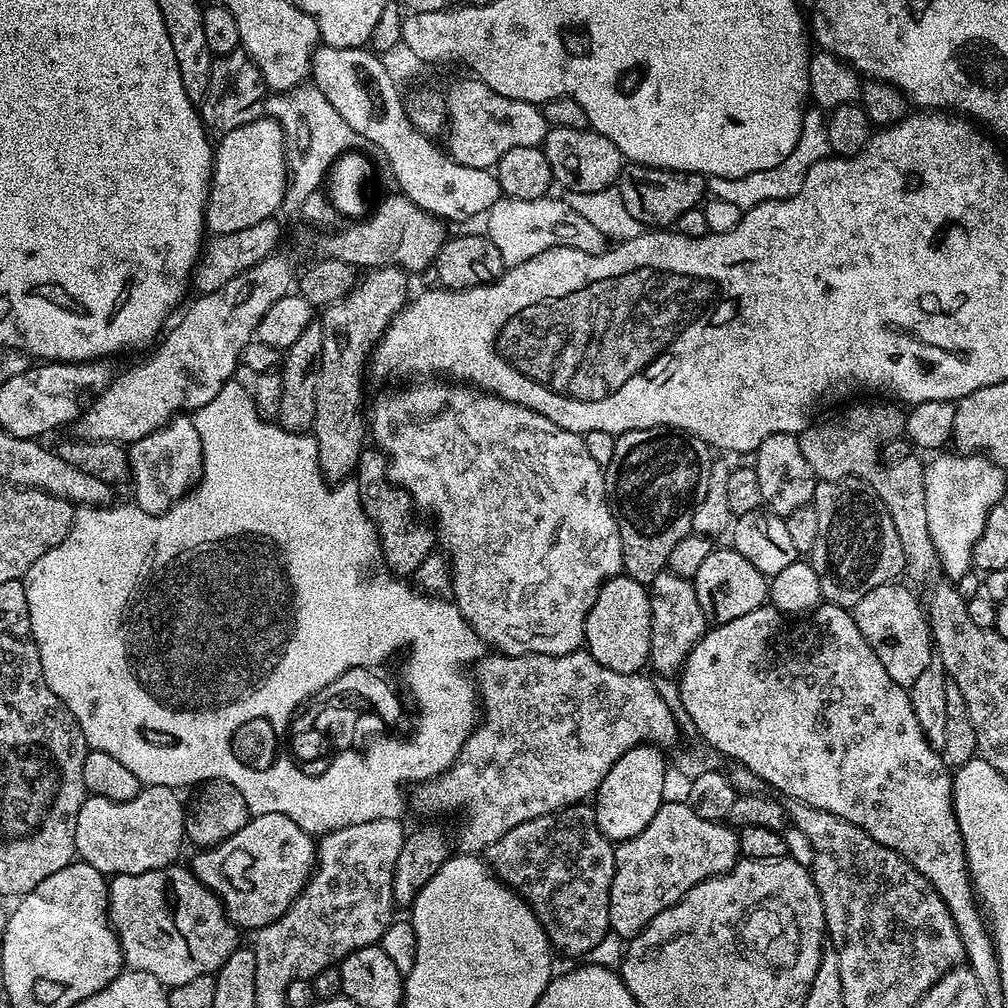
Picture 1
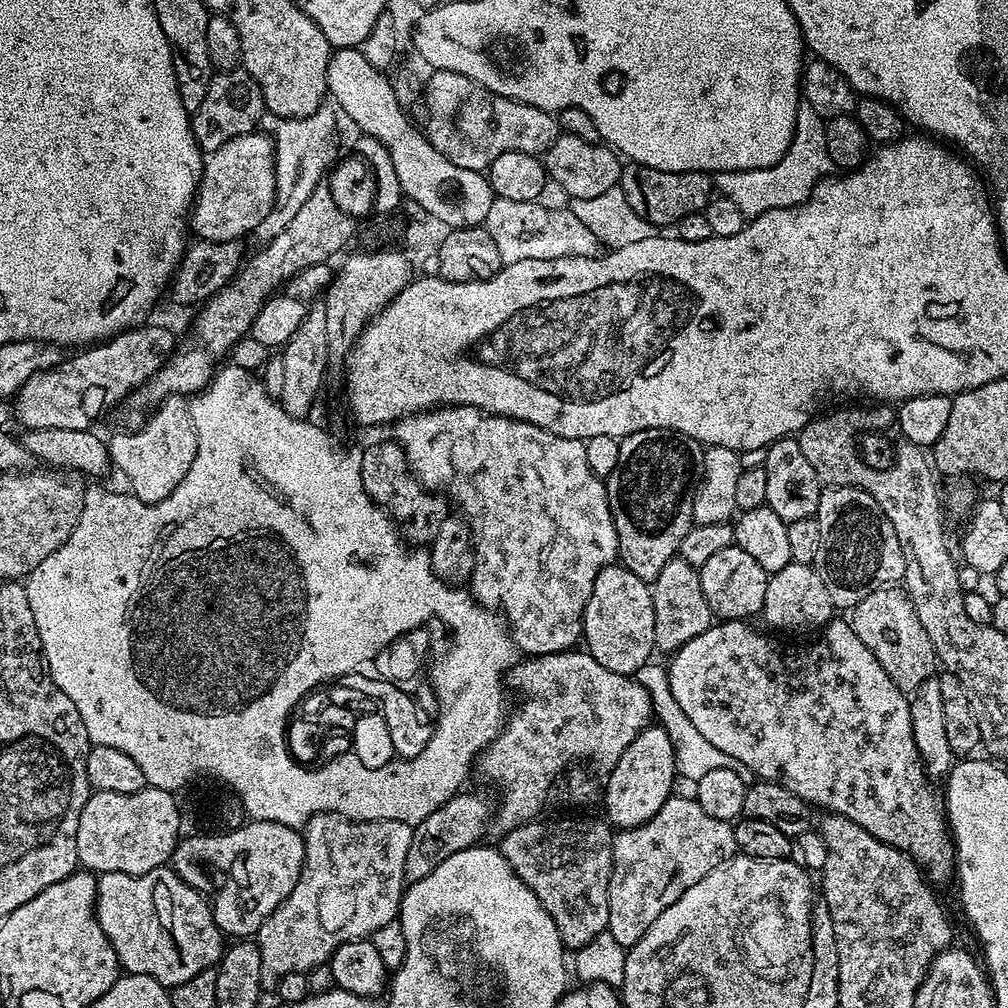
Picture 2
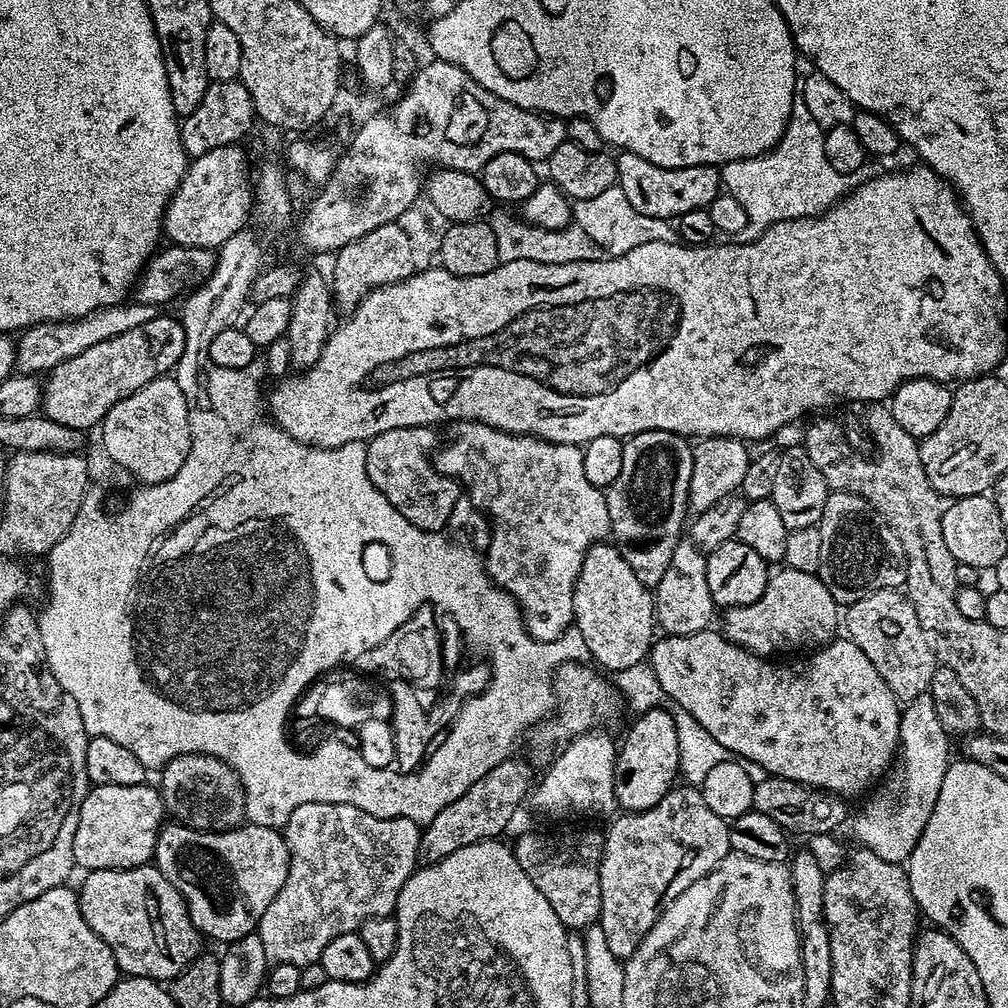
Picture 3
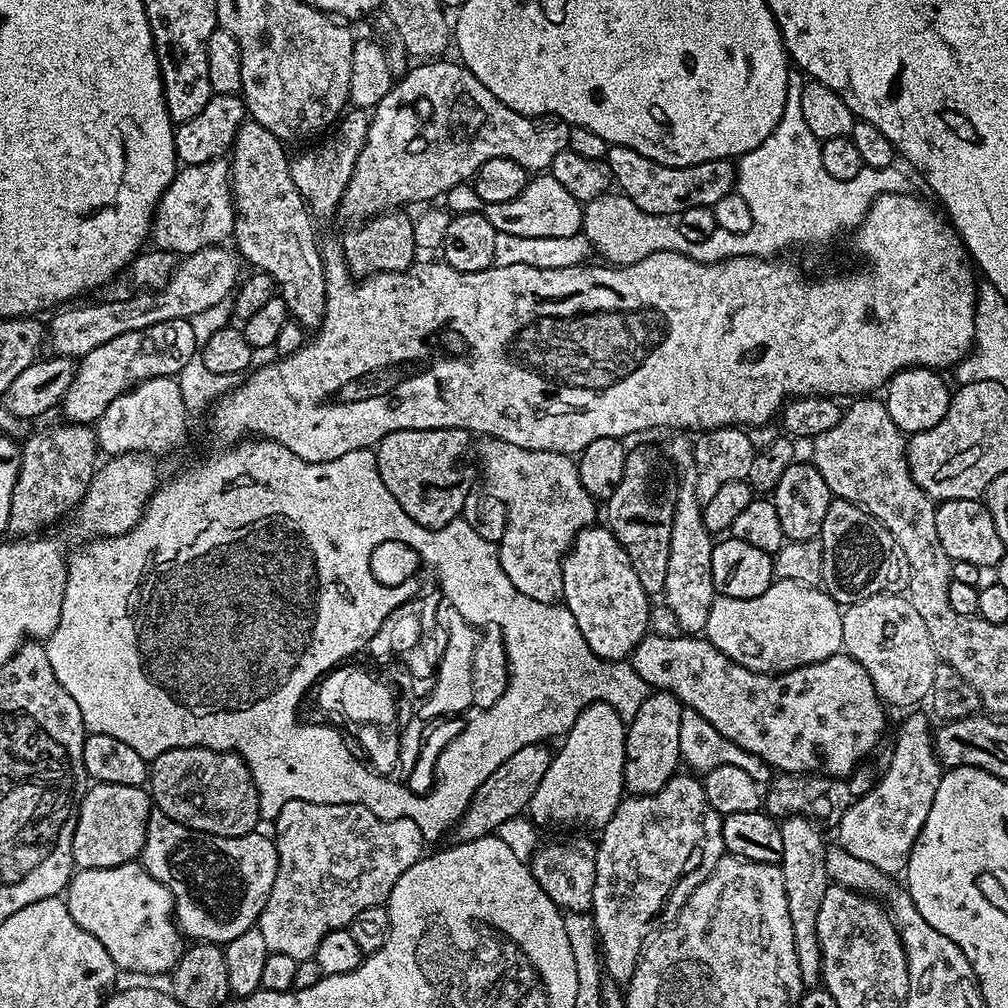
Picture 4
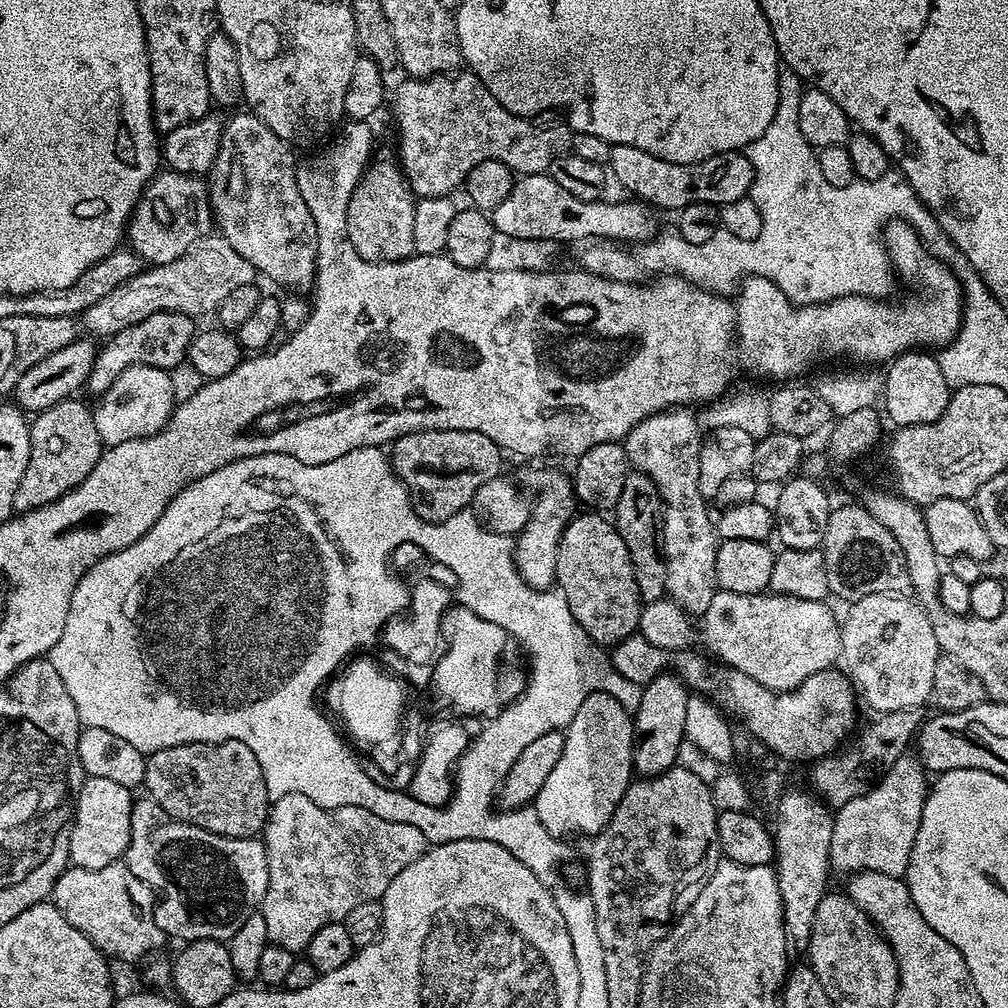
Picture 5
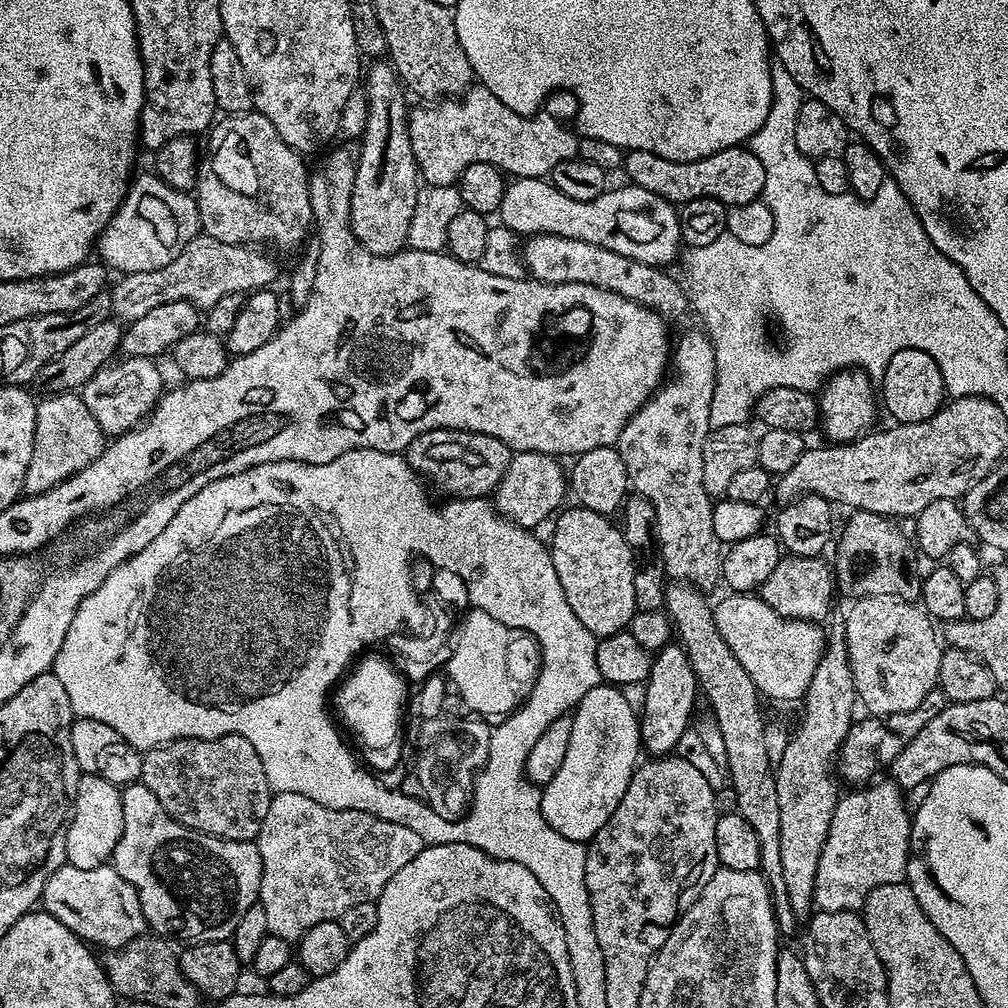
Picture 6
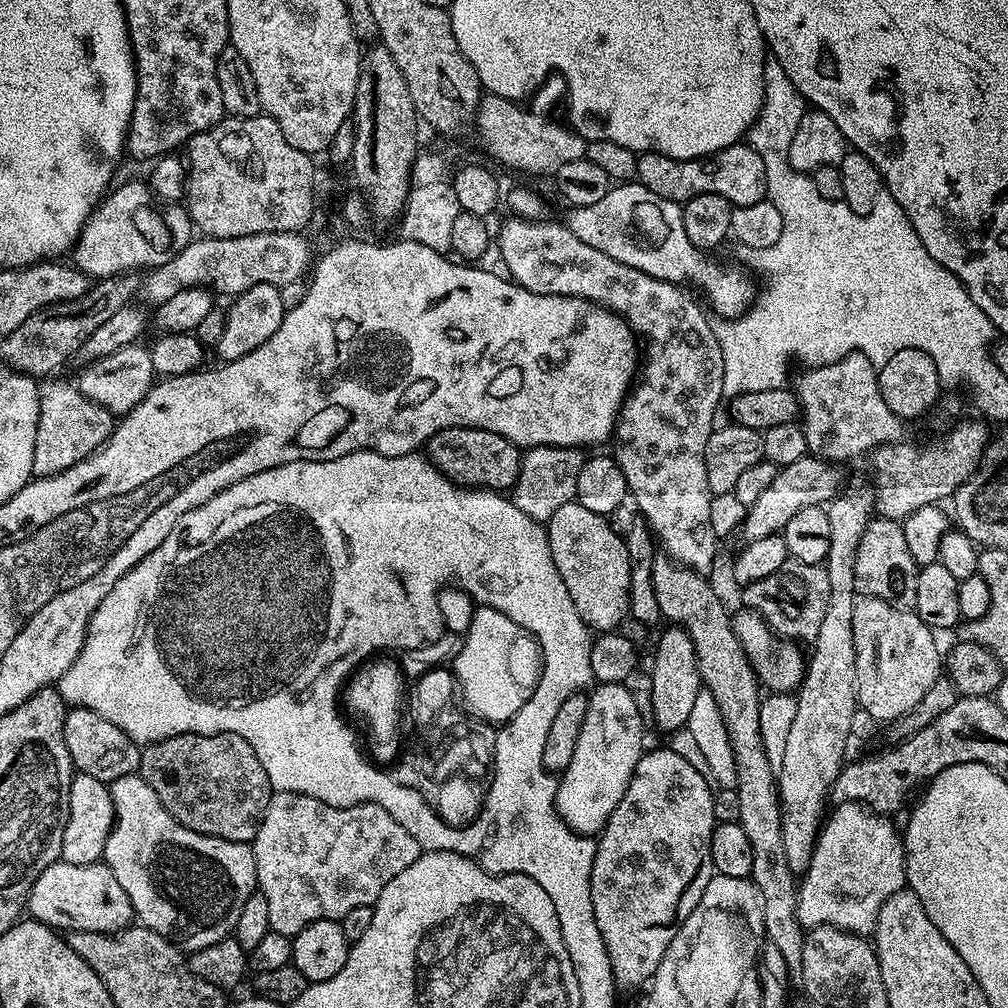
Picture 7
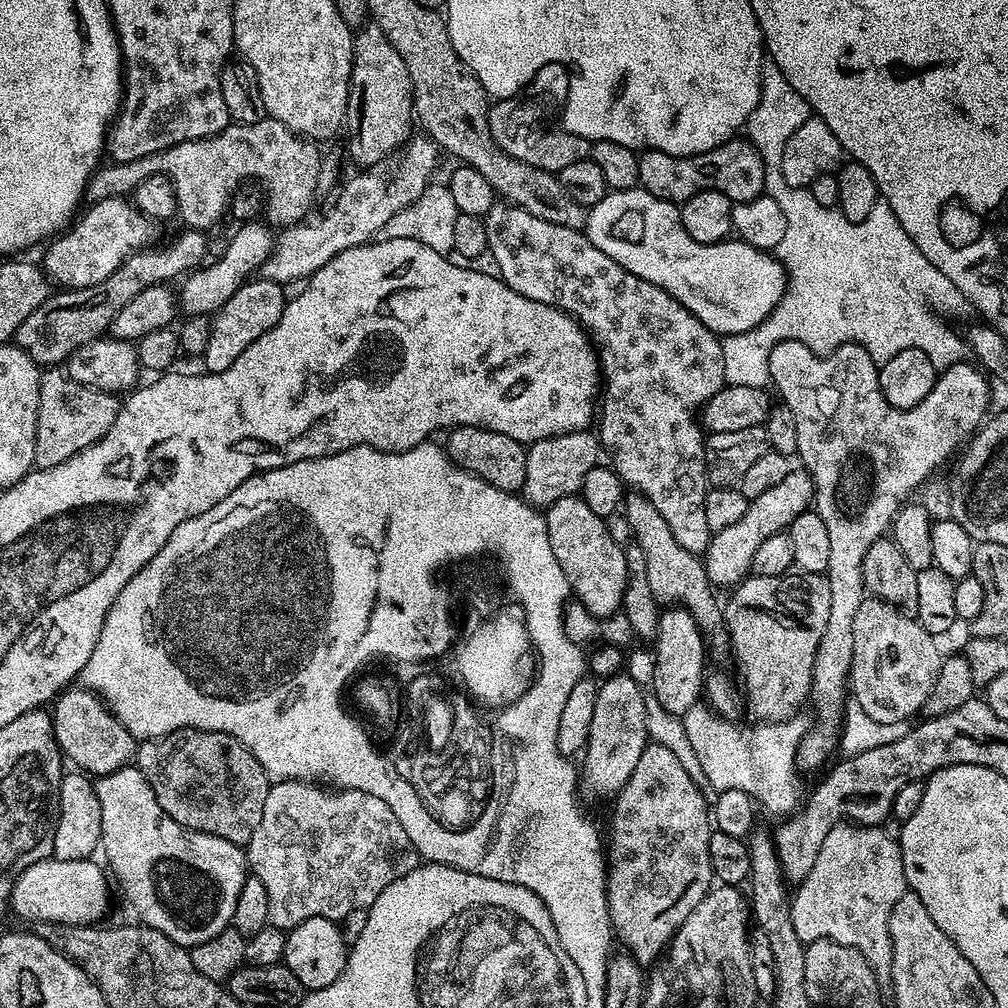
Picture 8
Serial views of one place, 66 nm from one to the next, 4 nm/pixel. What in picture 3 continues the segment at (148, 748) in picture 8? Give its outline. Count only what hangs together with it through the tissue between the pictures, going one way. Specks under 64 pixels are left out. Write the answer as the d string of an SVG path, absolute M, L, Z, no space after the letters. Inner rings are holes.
M187 752L159 769L158 787L164 799L164 811L177 824L203 832L222 832L245 823L244 787L236 771L213 756Z

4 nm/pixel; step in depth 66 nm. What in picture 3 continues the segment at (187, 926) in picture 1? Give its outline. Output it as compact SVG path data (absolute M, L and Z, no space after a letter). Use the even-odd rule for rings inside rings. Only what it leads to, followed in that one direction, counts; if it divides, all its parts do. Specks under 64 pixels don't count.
M151 863L143 864L141 868L92 870L85 876L88 877L85 878L84 885L79 885L78 888L82 918L86 918L86 926L90 926L90 930L94 930L94 934L98 934L98 938L110 946L110 954L114 954L117 969L124 976L170 982L201 955L202 937L190 918L182 894L178 894L176 887Z

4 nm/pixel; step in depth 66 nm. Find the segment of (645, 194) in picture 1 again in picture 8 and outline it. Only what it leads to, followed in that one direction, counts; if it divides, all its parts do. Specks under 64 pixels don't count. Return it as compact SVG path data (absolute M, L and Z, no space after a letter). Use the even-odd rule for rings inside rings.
M733 138L722 146L697 156L671 156L651 150L639 153L639 187L645 188L654 198L669 200L671 204L685 204L694 194L702 190L718 190L730 198L733 205L750 202L765 195L766 170L762 158L752 141L747 138Z

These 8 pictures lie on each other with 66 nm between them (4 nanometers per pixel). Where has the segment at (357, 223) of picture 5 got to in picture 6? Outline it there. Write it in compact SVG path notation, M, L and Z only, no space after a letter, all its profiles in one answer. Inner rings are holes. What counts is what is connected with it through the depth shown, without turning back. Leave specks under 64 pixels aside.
M376 62L372 69L367 69L366 84L368 80L369 114L366 118L364 135L358 140L358 155L356 157L356 177L354 178L354 190L350 198L350 210L352 211L352 232L358 238L358 242L370 254L375 256L393 256L396 252L405 251L410 234L411 218L414 217L415 202L422 187L420 169L416 166L414 150L410 142L410 130L408 129L408 113L410 104L404 101L406 97L402 81L396 74L396 69L388 62Z

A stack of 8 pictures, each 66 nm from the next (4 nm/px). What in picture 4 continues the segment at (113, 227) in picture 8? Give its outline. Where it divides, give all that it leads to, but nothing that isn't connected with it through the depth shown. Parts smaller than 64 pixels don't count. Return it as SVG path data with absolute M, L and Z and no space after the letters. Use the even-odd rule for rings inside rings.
M221 158L181 167L168 189L162 194L160 205L152 217L151 239L161 252L174 252L181 257L209 246L220 246L233 235L236 209L232 207L230 164Z

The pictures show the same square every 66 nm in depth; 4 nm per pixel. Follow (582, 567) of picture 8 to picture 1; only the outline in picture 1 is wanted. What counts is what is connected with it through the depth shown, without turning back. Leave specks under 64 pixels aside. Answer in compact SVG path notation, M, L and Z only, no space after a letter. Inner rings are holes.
M626 574L610 578L602 586L602 590L586 618L586 626L584 627L586 650L598 663L606 666L606 670L614 670L618 674L639 673L643 669L640 667L643 664L645 667L649 663L651 617L650 598L648 597L648 589L645 585L639 584L637 580L630 578Z

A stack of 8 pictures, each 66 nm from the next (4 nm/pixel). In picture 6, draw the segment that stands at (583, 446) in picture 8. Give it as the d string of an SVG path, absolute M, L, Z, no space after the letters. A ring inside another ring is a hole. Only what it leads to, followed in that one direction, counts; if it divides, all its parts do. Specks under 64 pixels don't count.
M541 452L515 453L494 493L496 511L523 528L536 530L548 515L551 517L565 503L564 495L569 495L570 480L566 475L565 465L563 468L560 464L563 463L557 457L547 456Z

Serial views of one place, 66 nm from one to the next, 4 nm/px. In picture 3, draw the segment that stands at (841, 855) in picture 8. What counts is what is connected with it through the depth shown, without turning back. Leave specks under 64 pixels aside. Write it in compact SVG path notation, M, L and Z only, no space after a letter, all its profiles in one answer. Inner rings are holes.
M927 694L907 701L900 713L900 747L898 749L898 768L900 764L900 789L896 796L880 796L872 800L851 821L852 832L856 835L856 844L868 848L878 858L886 858L886 862L903 865L908 855L914 850L926 822L930 822L930 814L934 810L934 802L938 802L938 794L942 790L942 778L946 778L946 770L950 763L953 741L942 730L942 722L934 711L934 698Z

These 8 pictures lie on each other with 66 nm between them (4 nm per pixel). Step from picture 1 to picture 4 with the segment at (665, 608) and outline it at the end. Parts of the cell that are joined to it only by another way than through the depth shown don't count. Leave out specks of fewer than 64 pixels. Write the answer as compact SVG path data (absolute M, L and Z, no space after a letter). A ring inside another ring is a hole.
M676 440L666 448L666 452L678 473L678 487L674 522L670 530L670 562L666 566L666 586L662 593L662 604L669 607L678 618L681 633L700 634L705 631L711 604L717 598L712 577L714 536L706 530L704 510L696 493L696 463L692 444L689 441Z

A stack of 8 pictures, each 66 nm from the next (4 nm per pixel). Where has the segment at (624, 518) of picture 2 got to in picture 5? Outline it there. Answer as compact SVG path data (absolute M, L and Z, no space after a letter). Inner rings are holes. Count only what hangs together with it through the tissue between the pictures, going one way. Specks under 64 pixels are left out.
M629 471L626 486L622 486L622 494L614 509L614 523L622 542L626 542L626 550L630 550L630 562L634 566L634 578L641 601L648 604L667 597L666 562L662 547L664 503L658 486L647 474Z

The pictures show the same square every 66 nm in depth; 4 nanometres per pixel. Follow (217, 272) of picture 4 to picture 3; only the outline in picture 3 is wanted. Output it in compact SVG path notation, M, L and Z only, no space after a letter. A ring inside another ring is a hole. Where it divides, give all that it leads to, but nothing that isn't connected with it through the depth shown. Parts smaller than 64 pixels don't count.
M125 302L91 312L80 320L62 320L54 324L36 324L33 328L25 328L19 337L21 340L15 343L15 371L22 376L47 374L54 366L70 358L78 358L82 350L90 350L90 346L98 346L98 342L106 342L106 338L118 338L118 334L126 334L126 330L134 330L134 326L150 322L156 315L157 305Z

